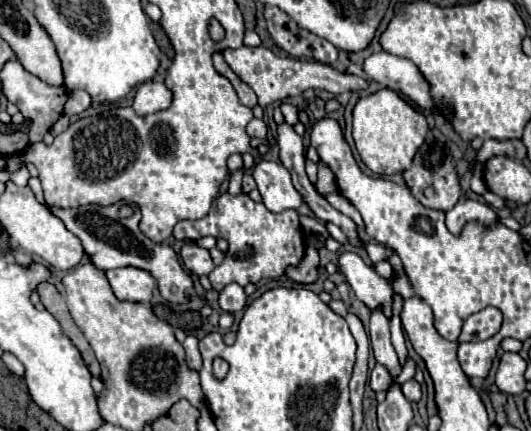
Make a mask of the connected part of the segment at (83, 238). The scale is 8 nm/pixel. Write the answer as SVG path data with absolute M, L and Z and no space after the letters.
M112 204L112 206L80 206L80 208L52 208L48 206L48 210L58 216L64 226L78 236L78 240L82 242L86 256L90 258L90 262L106 272L112 268L124 268L124 266L134 266L140 270L146 270L148 274L152 274L158 282L158 290L162 294L164 300L172 302L172 304L186 304L190 302L190 290L194 288L192 276L182 268L182 262L178 258L178 254L174 252L172 246L168 244L156 244L150 238L146 238L140 230L140 210L136 208L134 216L130 218L120 218L118 210L120 204Z

